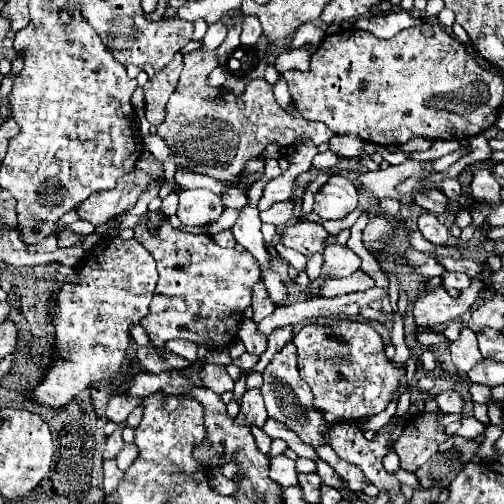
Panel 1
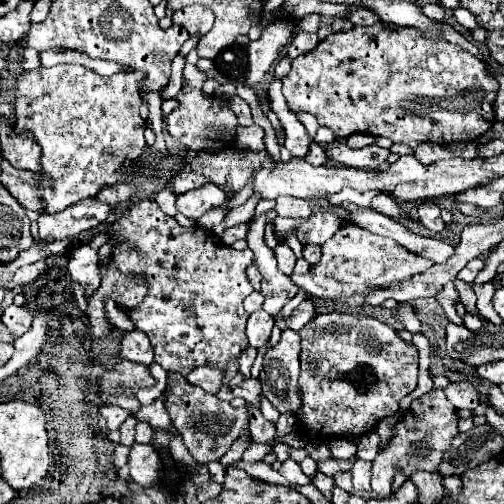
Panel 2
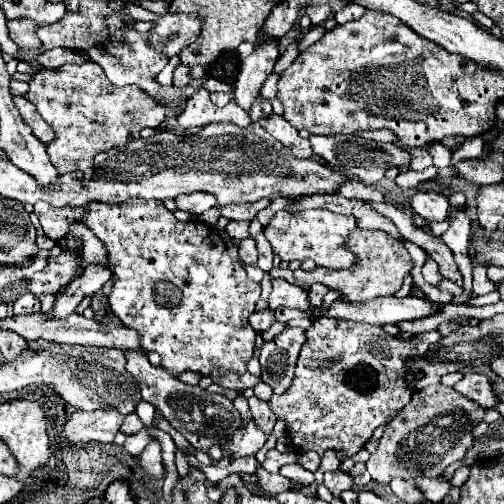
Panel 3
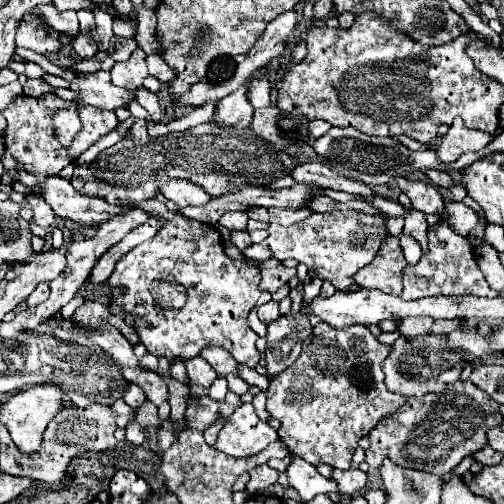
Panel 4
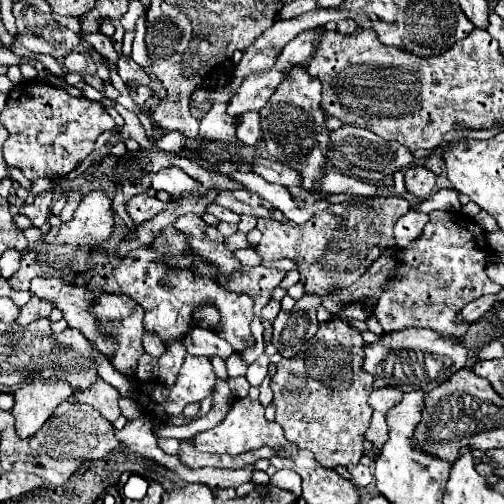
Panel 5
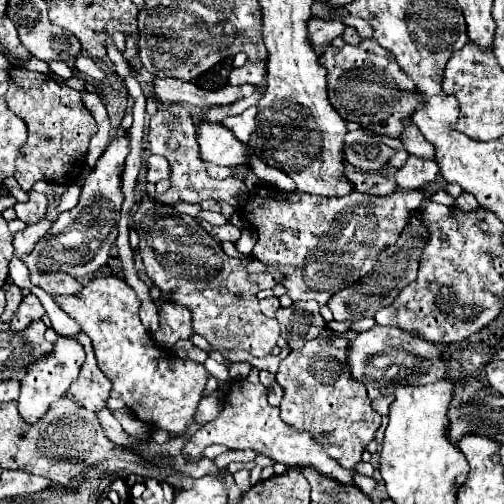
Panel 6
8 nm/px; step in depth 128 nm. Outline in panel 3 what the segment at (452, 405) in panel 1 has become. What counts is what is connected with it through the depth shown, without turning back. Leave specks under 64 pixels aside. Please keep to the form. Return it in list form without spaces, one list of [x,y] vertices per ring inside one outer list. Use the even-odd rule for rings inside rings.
[[[466,374],[456,386],[454,390],[458,390],[460,394],[468,396],[470,400],[476,400],[480,406],[484,408],[494,408],[500,404],[492,382],[488,380],[486,374]]]

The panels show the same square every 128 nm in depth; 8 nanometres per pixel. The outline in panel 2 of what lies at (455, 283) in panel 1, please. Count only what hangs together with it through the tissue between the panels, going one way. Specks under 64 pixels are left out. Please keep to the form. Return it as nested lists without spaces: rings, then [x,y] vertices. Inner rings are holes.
[[[474,258],[458,272],[456,278],[464,280],[464,282],[474,282],[474,278],[482,272],[482,268],[484,268],[484,258]]]

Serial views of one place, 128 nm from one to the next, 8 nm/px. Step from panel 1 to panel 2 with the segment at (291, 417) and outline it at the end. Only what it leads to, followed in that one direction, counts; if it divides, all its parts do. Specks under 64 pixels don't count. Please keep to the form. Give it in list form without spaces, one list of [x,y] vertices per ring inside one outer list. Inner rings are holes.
[[[284,330],[278,344],[264,356],[260,372],[262,394],[282,414],[292,414],[300,406],[298,374],[300,374],[300,336],[294,330]]]

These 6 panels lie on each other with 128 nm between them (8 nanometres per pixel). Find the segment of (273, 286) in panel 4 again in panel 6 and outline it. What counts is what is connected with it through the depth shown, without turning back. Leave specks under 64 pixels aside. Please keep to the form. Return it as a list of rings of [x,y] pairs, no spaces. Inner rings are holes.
[[[144,192],[132,220],[140,236],[138,254],[150,280],[164,296],[192,312],[192,328],[196,334],[220,350],[240,348],[254,356],[272,354],[280,338],[278,320],[266,318],[260,312],[259,300],[256,300],[258,288],[246,282],[246,268],[236,258],[230,258],[220,242],[198,226],[196,218],[180,214],[174,206],[160,204]]]

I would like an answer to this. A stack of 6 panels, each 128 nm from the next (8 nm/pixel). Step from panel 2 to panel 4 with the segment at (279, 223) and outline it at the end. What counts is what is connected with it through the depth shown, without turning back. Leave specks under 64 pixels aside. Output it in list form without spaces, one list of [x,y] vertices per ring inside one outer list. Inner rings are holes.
[[[358,210],[310,214],[306,220],[290,228],[270,224],[266,242],[274,258],[278,260],[296,258],[298,262],[306,264],[308,270],[320,280],[334,284],[338,290],[346,290],[354,284],[354,274],[376,256],[382,240],[388,236],[386,220],[388,214],[364,214]]]

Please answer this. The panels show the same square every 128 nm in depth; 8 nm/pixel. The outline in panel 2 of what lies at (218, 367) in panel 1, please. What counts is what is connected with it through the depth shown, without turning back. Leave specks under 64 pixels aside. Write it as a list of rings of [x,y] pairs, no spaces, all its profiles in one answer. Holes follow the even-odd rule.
[[[212,366],[196,368],[186,376],[186,380],[190,384],[196,384],[196,386],[200,386],[200,388],[210,393],[216,393],[220,389],[222,378],[224,378],[224,372],[218,370],[218,368],[212,368]]]

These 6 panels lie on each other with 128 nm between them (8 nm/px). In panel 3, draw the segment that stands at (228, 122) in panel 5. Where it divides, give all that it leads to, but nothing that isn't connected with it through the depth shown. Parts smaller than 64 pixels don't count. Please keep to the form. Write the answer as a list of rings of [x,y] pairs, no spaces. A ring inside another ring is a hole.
[[[266,42],[254,48],[254,52],[242,62],[238,80],[234,84],[234,102],[240,104],[244,112],[250,112],[254,100],[260,94],[264,80],[270,76],[274,62],[278,60],[280,52],[276,44]]]

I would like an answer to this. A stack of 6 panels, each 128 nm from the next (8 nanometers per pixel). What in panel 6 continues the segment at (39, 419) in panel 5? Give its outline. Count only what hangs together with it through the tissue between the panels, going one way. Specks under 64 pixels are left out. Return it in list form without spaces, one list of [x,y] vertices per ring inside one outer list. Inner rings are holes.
[[[60,336],[52,344],[52,350],[48,354],[30,362],[26,376],[22,378],[22,390],[20,390],[20,398],[18,398],[20,416],[30,422],[36,422],[40,416],[44,416],[44,412],[50,408],[50,404],[68,392],[68,388],[70,388],[72,380],[76,380],[84,360],[86,360],[84,346],[74,336]]]

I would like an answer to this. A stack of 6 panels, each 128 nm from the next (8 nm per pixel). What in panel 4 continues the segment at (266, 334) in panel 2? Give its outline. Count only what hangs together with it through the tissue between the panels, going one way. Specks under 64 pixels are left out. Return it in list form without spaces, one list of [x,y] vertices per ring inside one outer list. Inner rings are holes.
[[[270,300],[270,302],[266,302],[264,306],[258,308],[258,318],[260,318],[264,324],[270,324],[270,322],[276,320],[278,316],[280,316],[280,312],[278,312],[278,302],[274,302],[274,300]]]

